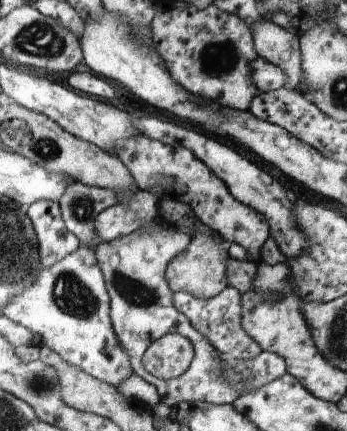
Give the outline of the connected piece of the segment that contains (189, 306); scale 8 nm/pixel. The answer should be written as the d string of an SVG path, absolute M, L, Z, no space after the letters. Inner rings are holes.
M229 285L219 295L207 299L197 299L185 292L174 292L174 304L213 347L221 354L232 356L235 360L255 359L262 352L259 343L251 339L241 323L241 292Z

